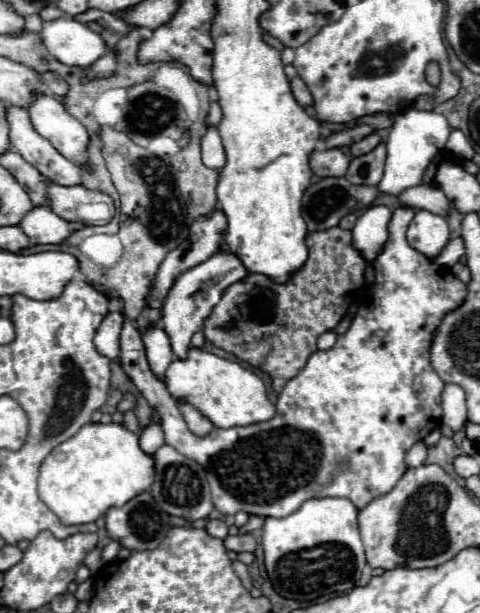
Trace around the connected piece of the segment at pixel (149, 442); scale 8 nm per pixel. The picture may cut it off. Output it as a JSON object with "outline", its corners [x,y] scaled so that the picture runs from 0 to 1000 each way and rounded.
{"outline":[[[329,677],[321,680],[317,693],[308,693],[304,700],[296,700],[296,710],[292,710],[292,729],[304,736],[304,739],[325,739],[329,729],[338,729],[342,723],[342,710],[338,710],[338,697],[329,690]]]}

